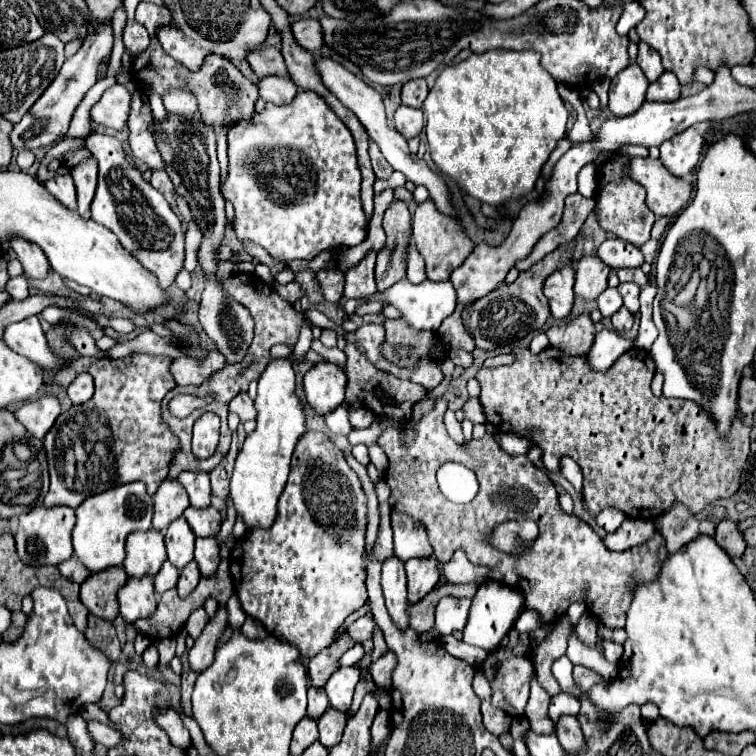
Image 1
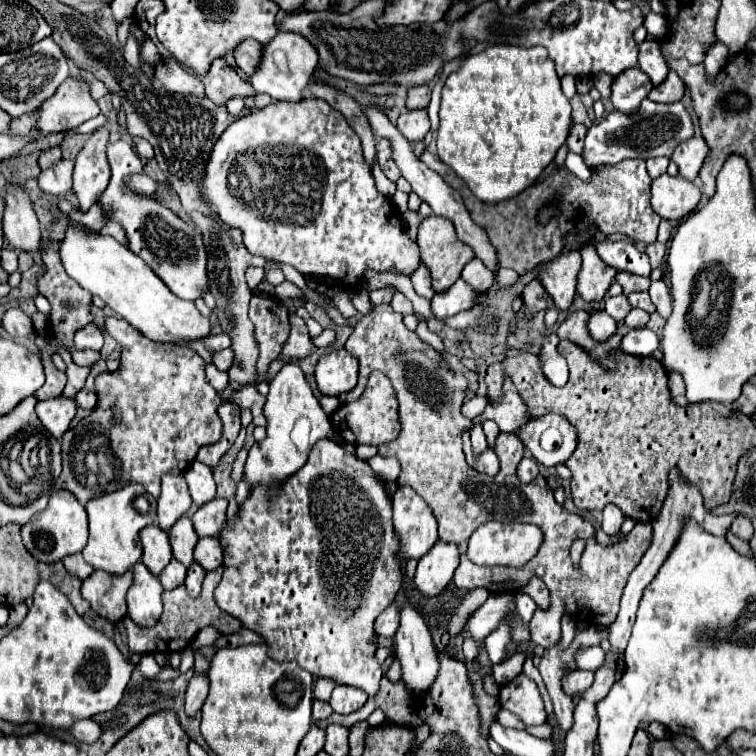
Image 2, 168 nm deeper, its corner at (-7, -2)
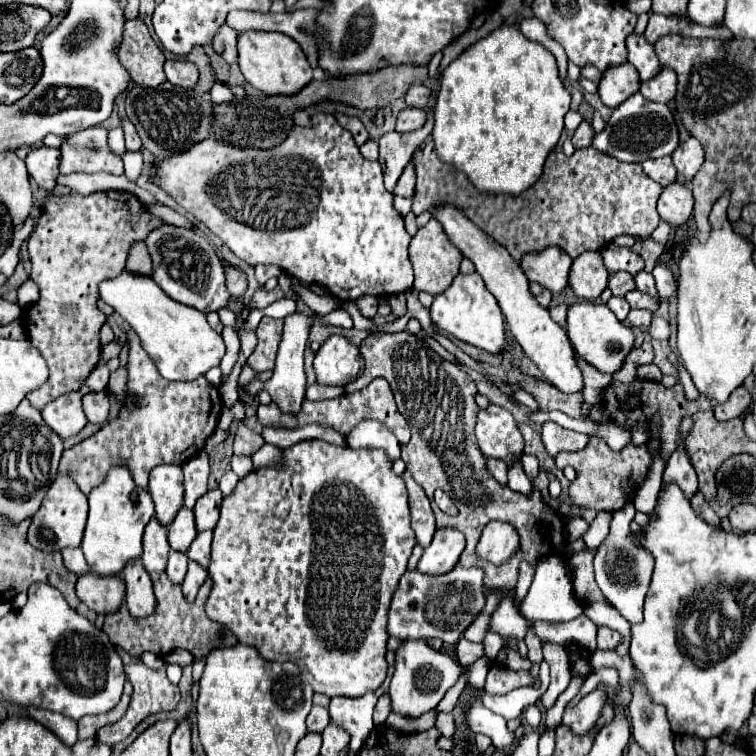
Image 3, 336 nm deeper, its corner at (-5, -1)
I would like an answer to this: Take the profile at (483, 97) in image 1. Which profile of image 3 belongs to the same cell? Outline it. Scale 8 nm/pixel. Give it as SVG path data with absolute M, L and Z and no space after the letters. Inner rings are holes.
M501 26L501 28L493 30L487 38L481 38L479 42L469 46L443 72L443 84L441 84L441 90L439 90L437 104L435 104L435 128L431 132L435 148L437 148L437 156L443 162L447 162L447 164L451 162L459 172L467 174L467 178L473 182L473 186L479 192L489 192L489 194L521 194L521 190L527 190L529 186L533 186L533 182L537 182L537 178L541 176L543 164L545 164L549 152L555 148L555 144L557 144L557 140L559 140L559 136L563 132L563 116L569 110L569 102L571 102L571 96L569 96L569 92L565 90L565 86L561 84L561 80L557 76L555 56L547 48L543 48L543 44L525 38L513 26Z

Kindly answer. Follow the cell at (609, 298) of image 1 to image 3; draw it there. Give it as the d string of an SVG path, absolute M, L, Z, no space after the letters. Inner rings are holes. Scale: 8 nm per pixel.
M611 296L609 298L609 302L607 302L607 306L613 310L613 314L623 322L625 318L627 318L627 314L629 314L629 304L627 304L627 300L625 298L619 298L619 296Z

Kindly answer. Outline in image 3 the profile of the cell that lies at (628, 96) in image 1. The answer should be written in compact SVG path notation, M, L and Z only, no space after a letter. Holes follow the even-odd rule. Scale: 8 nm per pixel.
M631 64L611 66L599 82L599 96L605 106L617 108L629 96L639 92L639 86L641 86L641 78Z

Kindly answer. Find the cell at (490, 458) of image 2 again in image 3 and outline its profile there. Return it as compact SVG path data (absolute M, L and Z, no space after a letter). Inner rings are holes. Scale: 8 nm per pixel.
M485 456L485 462L487 462L487 470L491 472L491 476L499 480L501 484L507 484L507 464L503 460L489 458L489 456Z

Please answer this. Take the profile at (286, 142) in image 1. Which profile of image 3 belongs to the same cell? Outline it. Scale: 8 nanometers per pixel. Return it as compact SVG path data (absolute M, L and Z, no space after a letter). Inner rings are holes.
M319 112L311 116L311 126L293 126L291 132L287 134L287 138L269 150L261 150L261 148L239 148L233 146L229 142L219 142L215 138L207 138L205 142L199 142L197 146L189 148L185 154L177 154L173 158L169 158L167 162L159 162L157 164L157 174L155 174L155 182L165 188L187 212L191 212L197 220L201 220L213 234L217 234L229 248L231 252L241 258L243 262L247 262L249 266L257 266L257 264L275 264L283 270L287 270L287 274L309 282L309 284L319 284L325 286L325 290L329 290L333 296L335 294L347 294L347 296L337 296L343 302L345 300L355 300L363 294L373 294L373 296L393 296L393 294L401 294L401 292L409 292L413 288L413 266L407 254L407 246L411 236L407 234L405 226L403 226L403 218L401 214L393 208L393 194L385 190L383 186L383 172L381 172L381 164L379 162L371 162L365 160L359 154L359 148L353 140L353 136L349 134L349 130L345 130L343 126L339 126L339 122L335 120L333 114L327 112Z

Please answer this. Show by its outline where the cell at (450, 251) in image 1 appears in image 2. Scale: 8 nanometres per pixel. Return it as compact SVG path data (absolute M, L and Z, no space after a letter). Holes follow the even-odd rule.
M431 215L431 217L427 217L427 219L421 221L419 233L417 233L417 245L421 249L421 261L423 261L423 265L431 273L431 287L437 293L441 293L447 287L451 287L461 277L463 267L475 257L473 251L471 251L471 247L467 247L465 243L461 243L457 239L453 223L449 219L437 217L437 215Z

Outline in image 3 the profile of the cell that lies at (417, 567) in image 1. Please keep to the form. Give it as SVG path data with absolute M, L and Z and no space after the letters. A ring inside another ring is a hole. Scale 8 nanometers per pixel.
M441 528L435 532L431 546L425 548L417 564L417 570L421 574L431 574L431 576L447 574L459 562L463 548L465 548L465 538L459 530Z

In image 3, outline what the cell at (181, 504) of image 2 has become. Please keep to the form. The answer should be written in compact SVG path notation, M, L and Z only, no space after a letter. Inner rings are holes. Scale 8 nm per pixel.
M155 466L149 476L149 492L155 502L155 518L169 526L183 506L183 478L179 466Z

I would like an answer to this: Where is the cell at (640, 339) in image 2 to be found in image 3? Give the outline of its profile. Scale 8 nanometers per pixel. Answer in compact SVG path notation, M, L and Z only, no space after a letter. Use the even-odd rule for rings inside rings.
M653 316L653 322L649 326L649 336L659 338L659 340L669 338L669 322L663 320L661 316Z

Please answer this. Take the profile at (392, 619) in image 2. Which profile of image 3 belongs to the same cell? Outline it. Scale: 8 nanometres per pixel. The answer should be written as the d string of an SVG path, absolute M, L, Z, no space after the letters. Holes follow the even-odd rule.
M459 564L449 574L443 576L425 576L419 574L417 570L405 572L399 580L399 586L389 606L389 614L387 614L389 636L397 636L401 640L441 638L445 644L457 644L465 628L483 610L485 588L481 582L483 582L481 568L463 568Z

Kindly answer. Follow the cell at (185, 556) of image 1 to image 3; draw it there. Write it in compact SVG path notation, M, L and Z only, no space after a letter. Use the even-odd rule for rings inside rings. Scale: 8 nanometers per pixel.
M181 508L177 518L173 520L173 524L169 526L169 546L171 546L171 550L187 552L195 536L197 536L197 530L195 530L193 512Z

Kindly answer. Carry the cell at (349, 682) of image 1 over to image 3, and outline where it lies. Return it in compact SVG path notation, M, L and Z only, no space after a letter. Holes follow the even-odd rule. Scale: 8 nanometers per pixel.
M367 692L361 698L347 698L347 696L331 698L329 704L331 722L351 734L351 744L349 744L351 752L359 752L373 730L375 704L377 696L373 692Z

